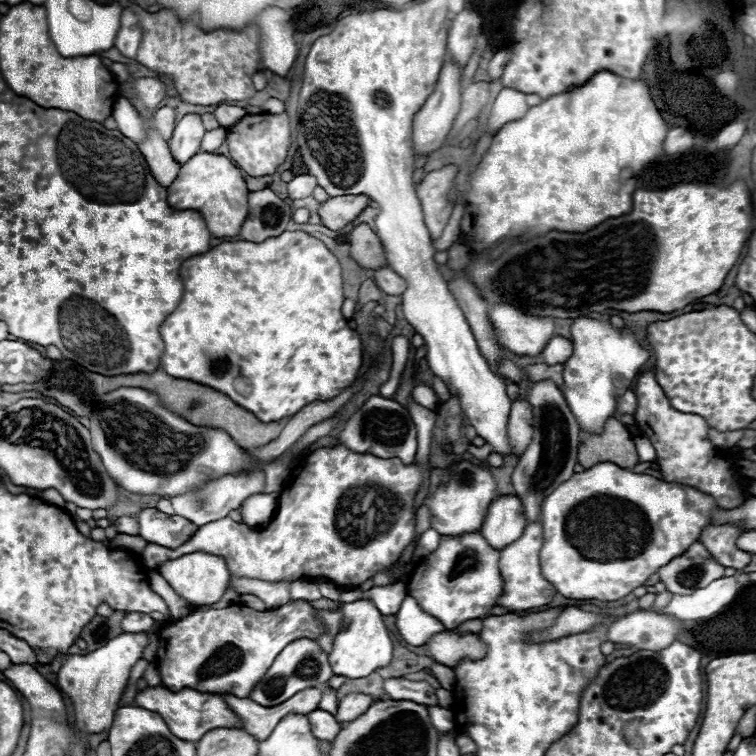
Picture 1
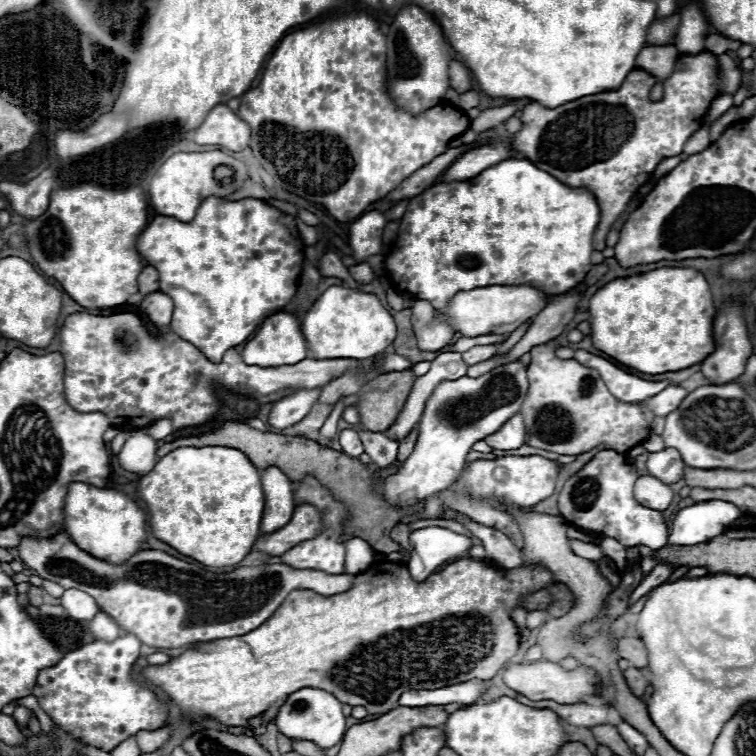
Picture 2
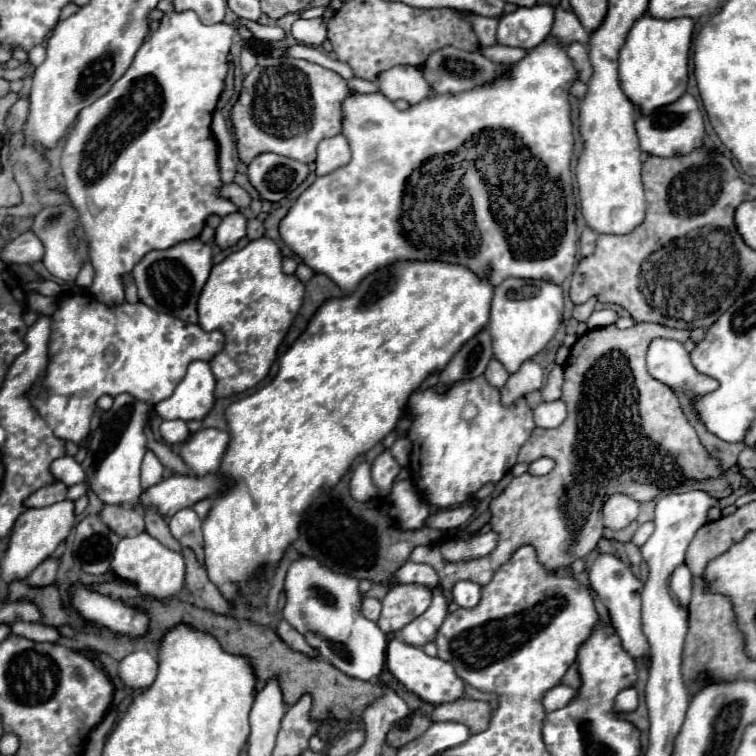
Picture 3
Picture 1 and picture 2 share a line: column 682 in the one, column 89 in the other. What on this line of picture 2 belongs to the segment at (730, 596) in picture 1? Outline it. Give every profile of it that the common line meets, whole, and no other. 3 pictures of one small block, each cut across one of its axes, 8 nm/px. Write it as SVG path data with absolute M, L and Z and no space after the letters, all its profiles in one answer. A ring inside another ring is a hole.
M74 588L64 592L62 606L78 622L88 622L88 620L92 620L100 612L98 604L94 602L94 598L90 594L86 594L82 590L74 590Z

